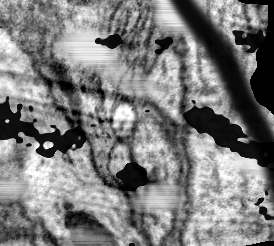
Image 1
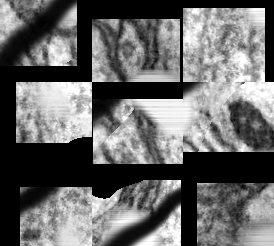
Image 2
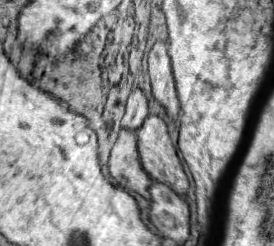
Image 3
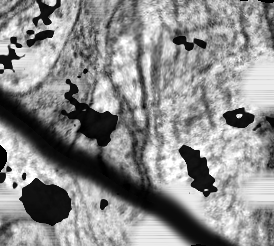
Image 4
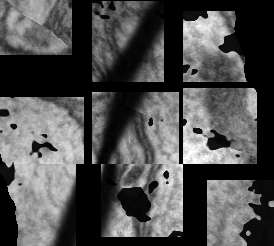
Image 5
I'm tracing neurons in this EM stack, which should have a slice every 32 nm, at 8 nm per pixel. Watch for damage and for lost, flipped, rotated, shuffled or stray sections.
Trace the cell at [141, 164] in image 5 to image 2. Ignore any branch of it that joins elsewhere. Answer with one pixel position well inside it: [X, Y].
[132, 51]

